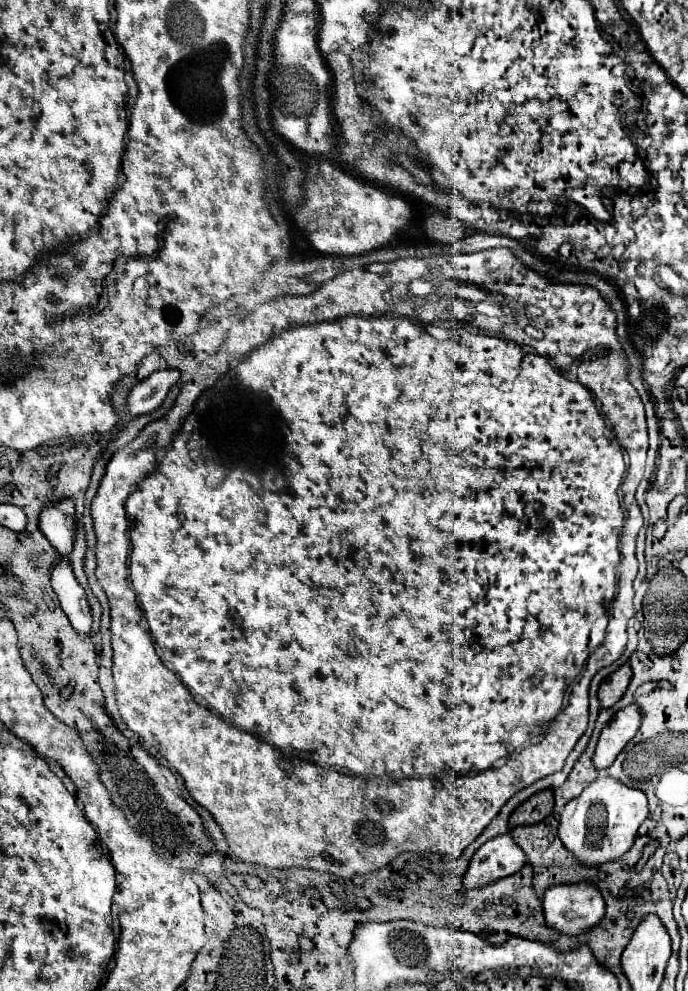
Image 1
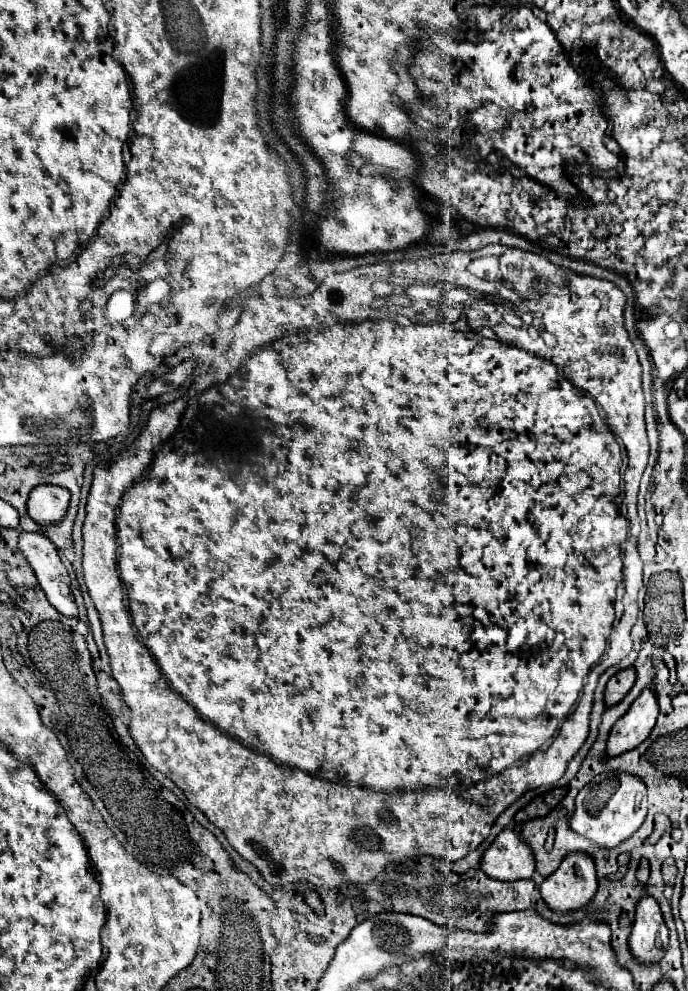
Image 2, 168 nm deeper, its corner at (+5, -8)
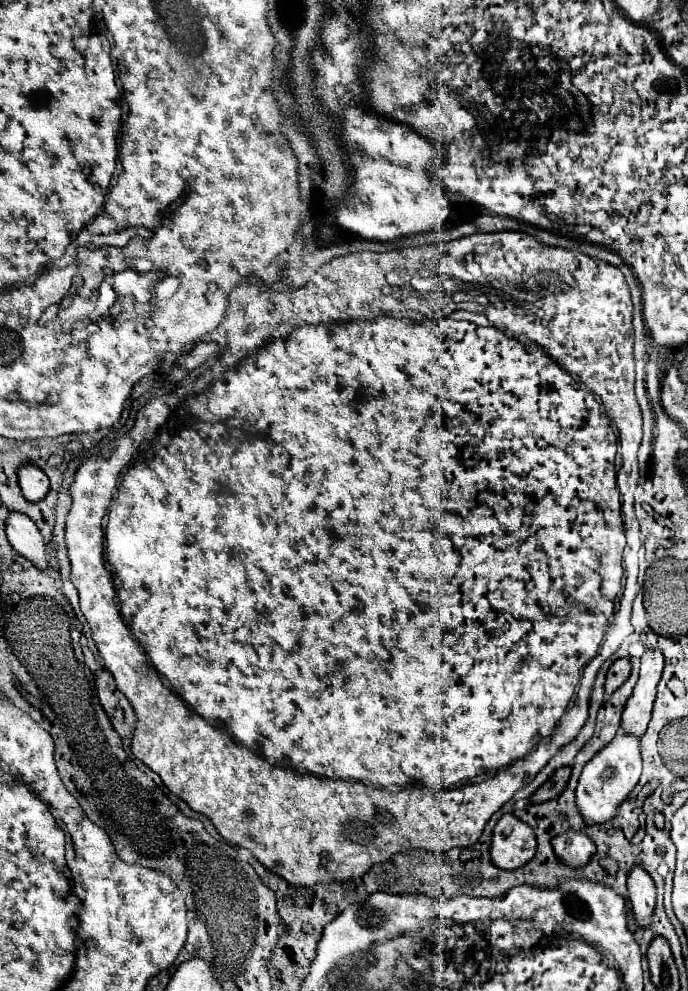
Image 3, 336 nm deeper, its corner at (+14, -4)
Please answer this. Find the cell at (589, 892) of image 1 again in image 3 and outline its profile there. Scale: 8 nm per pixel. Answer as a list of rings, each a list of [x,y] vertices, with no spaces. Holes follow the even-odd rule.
[[[567,830],[551,840],[555,854],[569,866],[583,866],[595,854],[595,842],[585,834],[585,830]]]

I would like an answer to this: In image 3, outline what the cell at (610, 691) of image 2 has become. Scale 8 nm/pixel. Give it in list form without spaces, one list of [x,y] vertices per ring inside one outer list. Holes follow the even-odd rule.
[[[619,658],[611,664],[607,672],[607,682],[605,682],[605,694],[613,694],[631,674],[631,662],[629,658]]]

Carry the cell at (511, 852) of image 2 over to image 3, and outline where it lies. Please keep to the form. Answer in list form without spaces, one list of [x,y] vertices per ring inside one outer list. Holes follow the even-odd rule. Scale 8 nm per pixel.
[[[511,812],[503,814],[495,826],[491,842],[491,860],[503,870],[515,870],[535,856],[537,838],[527,822],[521,822]]]

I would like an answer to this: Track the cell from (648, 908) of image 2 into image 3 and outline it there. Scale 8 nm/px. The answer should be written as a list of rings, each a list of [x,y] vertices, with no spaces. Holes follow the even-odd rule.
[[[633,866],[627,880],[629,900],[639,926],[647,926],[655,908],[655,882],[643,866]]]

